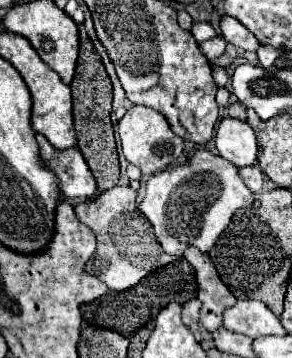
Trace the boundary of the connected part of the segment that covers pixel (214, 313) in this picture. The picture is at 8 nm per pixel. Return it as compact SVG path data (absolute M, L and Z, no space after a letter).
M190 246L184 252L184 258L196 270L198 300L202 302L200 322L212 334L212 332L222 328L222 314L224 314L226 308L232 308L236 304L236 298L224 286L224 282L218 278L218 272L216 272L216 268L214 268L208 254L204 254L204 252Z

